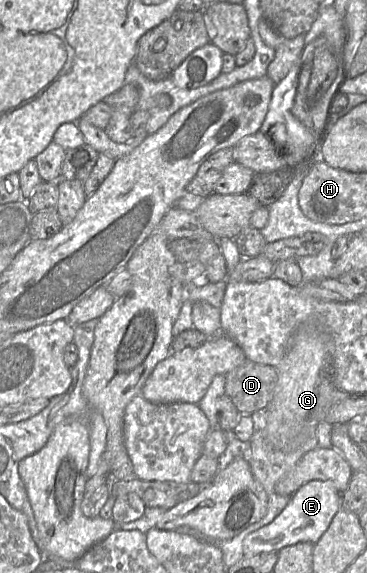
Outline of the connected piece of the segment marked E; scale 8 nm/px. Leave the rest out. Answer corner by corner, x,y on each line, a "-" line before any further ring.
310,481
292,496
283,511
268,525
249,533
243,540
244,557
278,552
300,542
315,544
328,529
333,517
343,507
342,494
329,482

